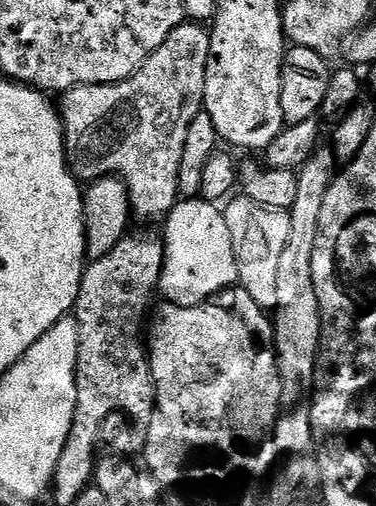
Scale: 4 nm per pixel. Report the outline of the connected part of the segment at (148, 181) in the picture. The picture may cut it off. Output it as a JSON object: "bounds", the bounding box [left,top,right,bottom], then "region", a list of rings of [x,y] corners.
{"bounds":[59,24,209,219],"region":[[[183,24],[155,48],[155,52],[130,78],[110,86],[76,86],[59,98],[61,123],[65,126],[65,160],[78,182],[88,184],[97,178],[122,178],[129,190],[129,204],[141,218],[164,219],[179,201],[179,160],[191,120],[202,113],[205,104],[205,73],[209,55],[209,30],[201,24]]]}

